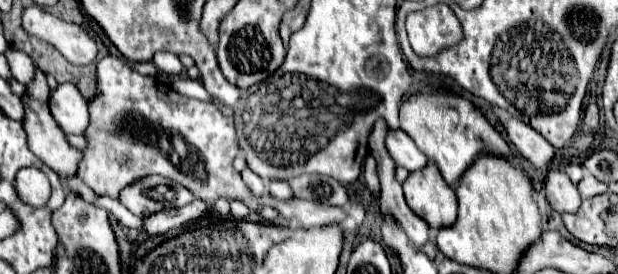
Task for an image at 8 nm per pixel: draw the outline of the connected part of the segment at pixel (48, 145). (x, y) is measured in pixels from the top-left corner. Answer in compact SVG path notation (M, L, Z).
M38 69L36 71L36 79L30 83L24 99L24 109L26 109L26 119L24 119L24 131L28 133L28 145L30 151L40 157L50 169L54 169L60 179L72 177L78 171L78 163L82 159L82 151L74 149L68 141L66 141L66 133L58 127L58 123L54 123L54 117L50 115L50 87L46 83L46 75Z

